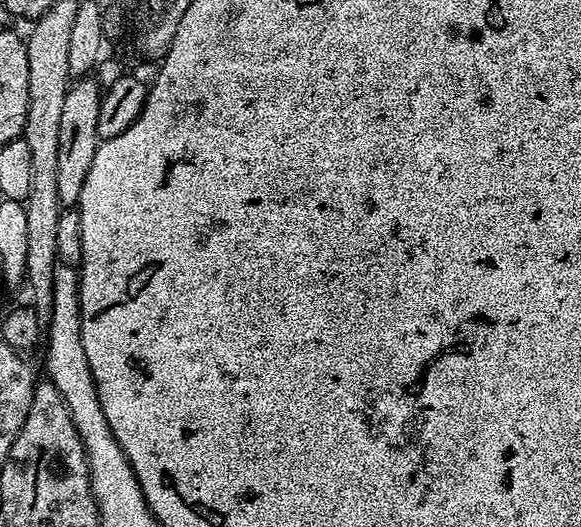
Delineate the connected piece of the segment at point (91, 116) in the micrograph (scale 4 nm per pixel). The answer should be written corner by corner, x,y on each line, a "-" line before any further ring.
78,78
71,83
64,98
64,107
60,113
60,147
56,173
58,203
63,209
73,209
84,190
84,181
88,179
88,170
92,170
92,158
96,158
98,139
98,119
103,93
94,78

